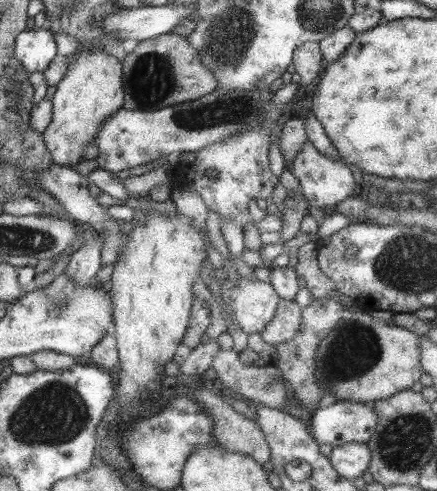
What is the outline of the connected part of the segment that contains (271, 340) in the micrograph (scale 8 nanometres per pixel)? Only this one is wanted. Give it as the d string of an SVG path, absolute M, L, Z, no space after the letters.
M280 300L275 314L265 323L259 335L265 343L273 346L291 339L301 325L301 308L293 301Z

